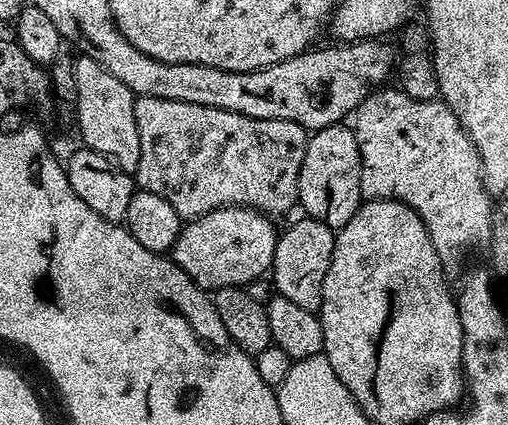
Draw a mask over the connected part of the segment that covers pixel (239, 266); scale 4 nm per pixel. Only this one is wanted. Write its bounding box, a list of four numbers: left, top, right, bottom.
[171,207,279,293]

